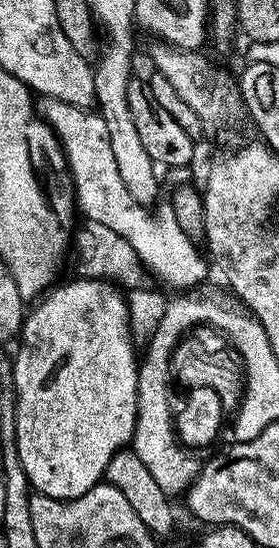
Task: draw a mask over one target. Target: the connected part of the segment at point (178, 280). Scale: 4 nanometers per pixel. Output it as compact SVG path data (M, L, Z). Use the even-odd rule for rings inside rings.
M55 98L41 103L40 114L54 130L58 143L66 153L66 166L77 209L81 213L83 210L82 214L87 219L99 221L128 240L146 270L153 277L155 274L164 285L175 286L178 292L184 292L188 286L204 281L207 259L199 243L187 236L184 228L180 228L173 212L158 214L153 218L147 207L136 204L136 200L128 196L128 188L124 188L124 180L120 180L116 160L112 157L112 144L108 144L108 128L104 128L101 116L93 109L81 110Z

